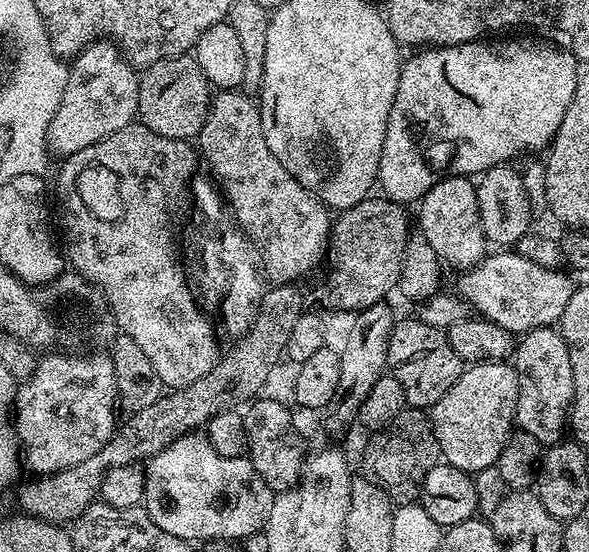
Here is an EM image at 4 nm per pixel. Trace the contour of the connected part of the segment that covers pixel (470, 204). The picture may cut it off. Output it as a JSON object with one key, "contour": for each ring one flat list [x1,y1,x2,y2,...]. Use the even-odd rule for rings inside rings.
{"contour":[[446,175,419,201,421,207,421,223,419,229,427,241,431,241,431,249,435,249,438,259,442,264,449,263,456,269,468,269,474,264,480,263,487,254,487,240,483,233,483,225,479,217,479,201,477,200,477,188,472,178,463,175]]}

